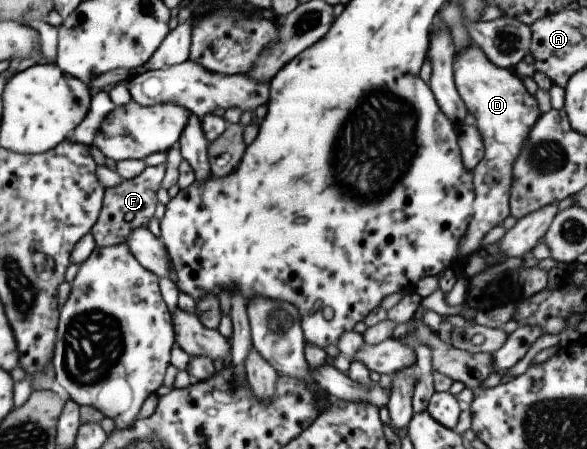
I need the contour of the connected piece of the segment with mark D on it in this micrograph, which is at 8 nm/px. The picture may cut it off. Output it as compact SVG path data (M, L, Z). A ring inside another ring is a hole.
M468 45L453 59L455 85L468 107L476 117L476 126L481 132L485 146L483 159L474 167L475 202L472 220L460 238L457 256L466 260L472 253L482 249L484 236L502 225L511 215L511 184L513 181L513 164L519 155L522 143L530 135L532 126L540 116L538 103L528 93L525 84L511 69L496 66L478 45Z

